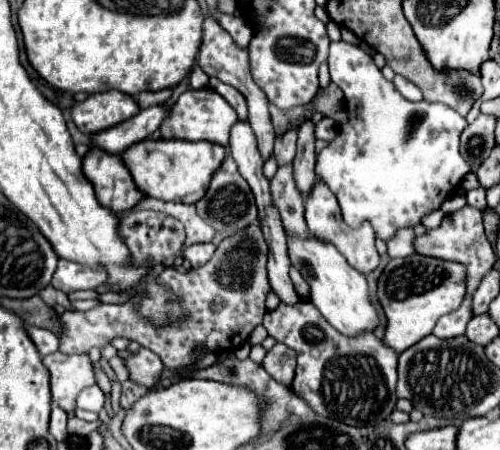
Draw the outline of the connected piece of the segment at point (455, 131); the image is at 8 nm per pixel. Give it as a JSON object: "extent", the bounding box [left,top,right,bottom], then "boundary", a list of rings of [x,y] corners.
{"extent":[315,41,473,241],"boundary":[[[337,41],[337,43],[331,43],[329,47],[329,57],[327,57],[327,65],[329,65],[329,73],[331,73],[331,81],[345,93],[345,109],[349,113],[349,123],[345,125],[339,125],[339,135],[319,153],[317,157],[317,167],[315,167],[315,173],[317,177],[321,177],[329,189],[335,193],[335,197],[339,199],[339,205],[341,205],[341,213],[343,213],[343,219],[349,227],[359,227],[363,221],[371,221],[377,237],[381,237],[383,241],[387,241],[399,227],[413,227],[415,223],[421,221],[423,215],[427,215],[429,211],[441,207],[441,203],[453,193],[453,189],[457,189],[463,181],[463,177],[467,173],[473,171],[473,167],[463,159],[463,155],[459,153],[459,135],[461,131],[467,127],[467,121],[457,113],[453,111],[451,107],[443,105],[443,103],[427,103],[427,101],[419,101],[419,103],[413,103],[413,101],[407,101],[391,81],[387,81],[381,71],[377,69],[377,65],[373,63],[373,57],[367,55],[363,49],[359,49],[357,45],[351,45],[351,43],[345,43],[345,41]]]}

